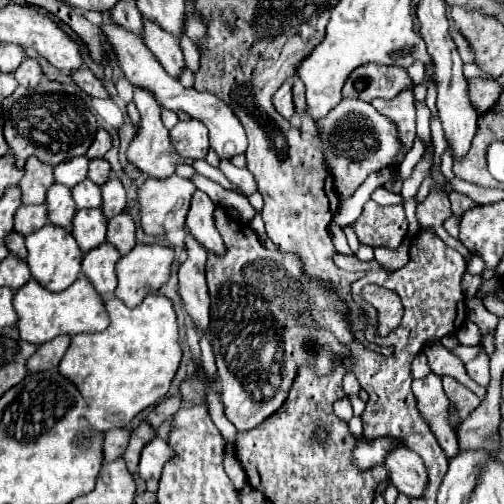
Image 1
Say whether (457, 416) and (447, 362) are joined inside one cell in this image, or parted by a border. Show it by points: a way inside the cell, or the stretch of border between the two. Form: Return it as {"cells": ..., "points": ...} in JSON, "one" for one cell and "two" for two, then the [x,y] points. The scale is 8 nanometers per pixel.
{"cells":"two","points":[[442,377],[450,376],[458,380],[458,382],[460,382],[462,386],[465,386],[465,388],[471,390],[473,394],[476,394],[481,403]]}

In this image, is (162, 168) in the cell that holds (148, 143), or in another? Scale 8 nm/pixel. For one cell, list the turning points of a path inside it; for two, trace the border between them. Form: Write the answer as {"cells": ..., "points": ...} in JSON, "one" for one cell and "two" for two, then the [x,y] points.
{"cells":"one","points":[[150,167]]}

